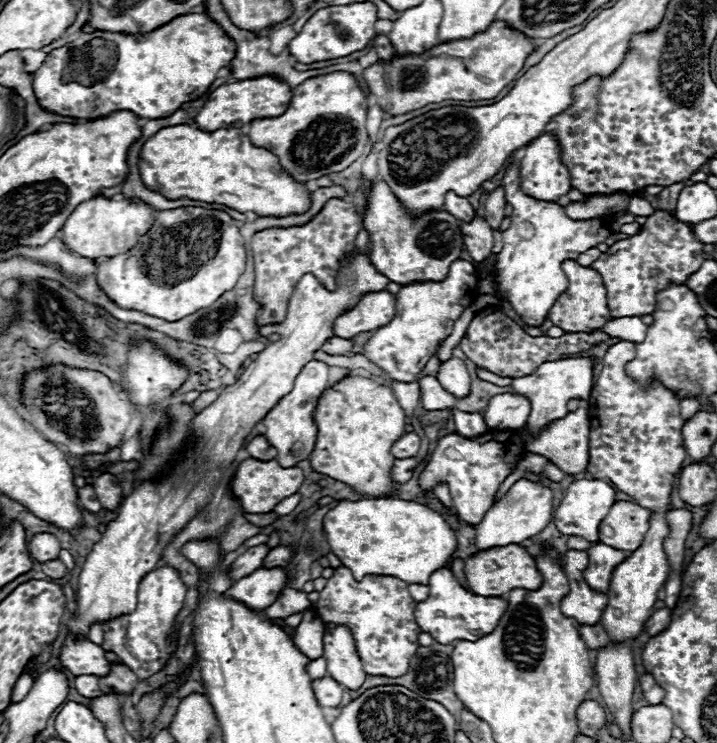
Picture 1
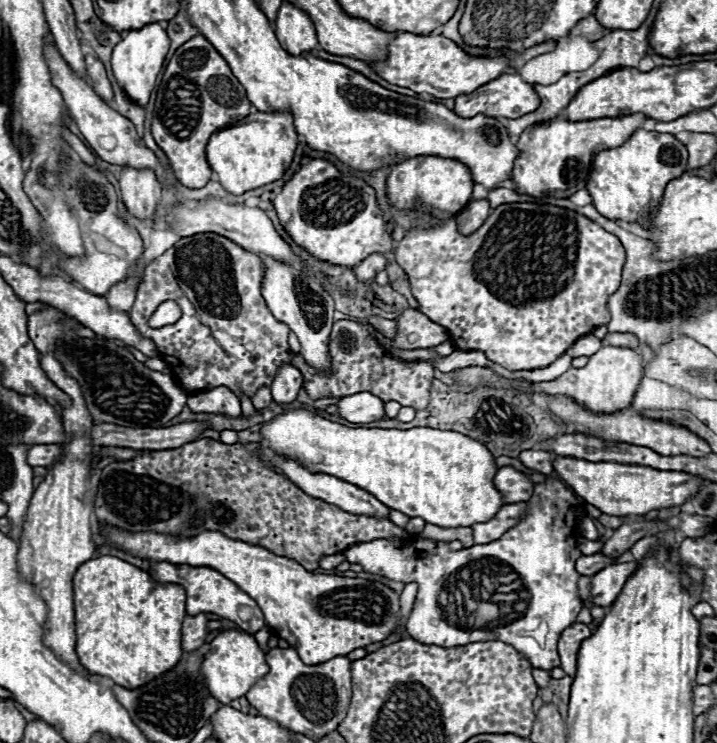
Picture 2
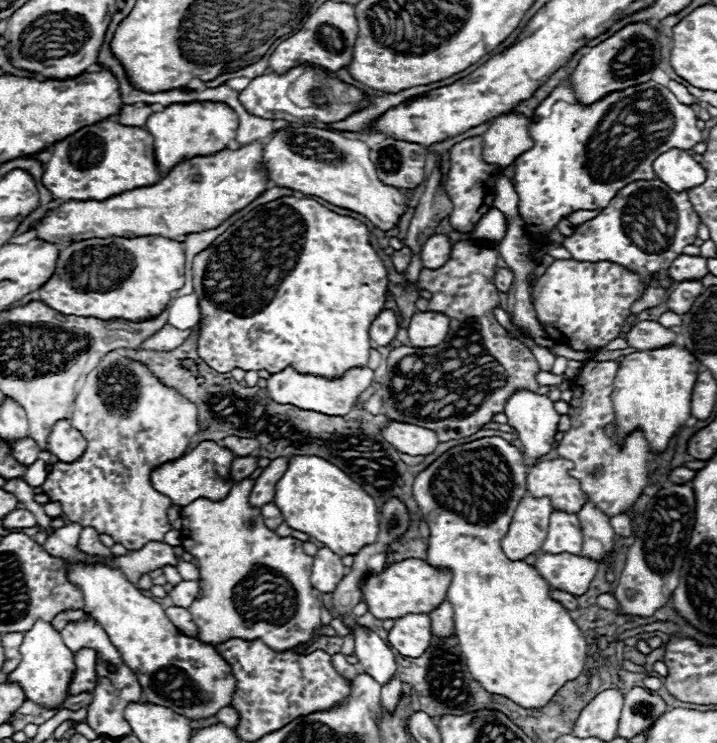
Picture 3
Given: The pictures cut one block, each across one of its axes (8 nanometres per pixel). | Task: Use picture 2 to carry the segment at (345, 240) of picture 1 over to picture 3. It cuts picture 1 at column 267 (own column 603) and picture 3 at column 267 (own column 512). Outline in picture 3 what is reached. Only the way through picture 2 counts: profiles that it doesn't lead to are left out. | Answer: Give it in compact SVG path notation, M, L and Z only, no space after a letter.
M284 196L274 202L256 206L250 210L246 216L242 216L238 222L234 222L224 234L220 234L210 248L202 250L194 258L192 266L194 274L194 292L200 298L200 310L202 310L202 320L200 320L200 338L198 338L198 356L216 372L226 374L234 368L242 370L268 370L270 374L276 374L288 366L302 374L316 374L324 378L340 378L346 370L350 368L364 368L368 366L368 356L372 350L370 344L370 324L376 320L376 314L382 312L384 300L386 300L386 290L388 290L388 272L384 268L384 262L376 254L376 250L370 244L368 228L350 218L350 216L340 216L322 204L310 200L310 198L294 198L294 196Z

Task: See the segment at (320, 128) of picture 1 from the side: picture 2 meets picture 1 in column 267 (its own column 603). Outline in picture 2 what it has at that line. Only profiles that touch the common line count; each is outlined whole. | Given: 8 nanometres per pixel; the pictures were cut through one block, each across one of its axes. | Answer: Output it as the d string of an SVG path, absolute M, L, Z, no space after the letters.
M632 114L630 118L598 118L582 122L566 122L554 118L542 122L542 126L530 126L526 134L520 134L516 142L518 156L514 160L512 182L518 194L528 194L534 198L568 198L582 190L590 176L590 166L600 150L616 148L630 138L630 134L644 124L642 114Z

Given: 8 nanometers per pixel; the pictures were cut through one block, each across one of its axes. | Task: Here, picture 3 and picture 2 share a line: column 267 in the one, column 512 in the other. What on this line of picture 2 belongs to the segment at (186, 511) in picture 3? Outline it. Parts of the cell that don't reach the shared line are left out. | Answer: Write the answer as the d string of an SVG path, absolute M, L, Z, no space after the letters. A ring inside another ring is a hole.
M548 476L544 484L534 484L534 494L526 502L528 510L524 518L516 526L512 526L502 538L490 542L490 544L474 544L472 548L464 550L450 550L450 542L442 540L430 540L430 538L382 538L374 542L360 542L358 546L350 546L344 550L344 556L350 564L360 564L364 572L384 576L394 582L416 582L418 594L414 608L410 612L406 632L422 642L422 644L434 644L444 648L464 646L470 642L488 642L488 640L500 640L506 644L512 644L518 648L534 668L540 670L552 670L560 666L558 658L558 638L562 630L566 630L570 624L574 624L578 612L582 610L582 600L578 596L578 578L580 574L574 570L574 562L582 556L578 550L578 524L580 524L580 512L582 504L580 500L556 478ZM540 626L546 626L546 634L536 634L532 640L532 634Z

